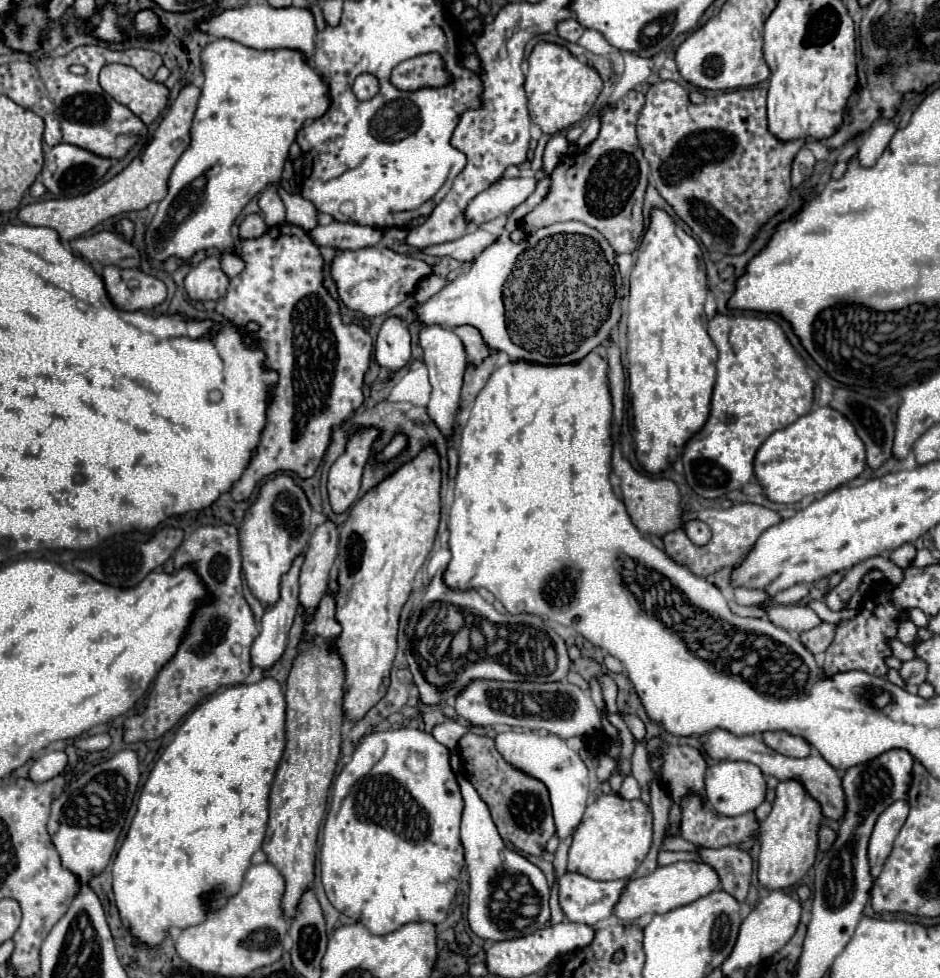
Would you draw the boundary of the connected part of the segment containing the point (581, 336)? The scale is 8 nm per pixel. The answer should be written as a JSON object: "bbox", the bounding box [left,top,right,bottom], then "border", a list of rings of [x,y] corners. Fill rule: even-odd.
{"bbox":[413,222,619,364],"border":[[[557,222],[557,224],[551,224],[547,228],[539,228],[535,234],[527,236],[523,242],[519,244],[513,244],[509,240],[509,234],[499,234],[499,240],[489,246],[487,250],[483,250],[469,272],[457,276],[453,282],[445,284],[445,288],[441,292],[437,292],[435,296],[431,296],[431,300],[423,302],[423,304],[413,304],[413,314],[417,316],[417,322],[421,326],[431,326],[431,324],[439,324],[439,326],[449,326],[449,328],[455,328],[455,326],[461,326],[461,324],[471,324],[475,326],[487,346],[491,350],[501,350],[501,352],[507,352],[511,360],[519,360],[519,358],[525,358],[529,362],[535,362],[535,364],[569,364],[569,362],[577,362],[581,360],[583,356],[587,356],[595,346],[599,346],[603,340],[607,340],[611,336],[611,330],[613,326],[619,322],[619,294],[617,294],[617,278],[615,278],[615,256],[613,256],[613,248],[611,244],[605,240],[605,236],[601,232],[597,232],[595,228],[583,224],[583,222]]]}

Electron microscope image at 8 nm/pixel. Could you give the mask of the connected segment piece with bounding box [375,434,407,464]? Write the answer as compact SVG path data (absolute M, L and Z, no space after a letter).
M395 434L393 440L375 456L375 460L381 462L381 464L385 464L385 462L389 462L391 458L399 456L405 448L407 448L407 436L405 436L405 434Z

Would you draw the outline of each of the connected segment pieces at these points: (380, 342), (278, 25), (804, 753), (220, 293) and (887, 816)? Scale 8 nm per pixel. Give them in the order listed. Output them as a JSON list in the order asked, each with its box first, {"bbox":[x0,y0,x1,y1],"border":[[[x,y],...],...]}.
[{"bbox":[375,318,411,372],"border":[[[387,318],[375,342],[375,362],[389,372],[399,372],[411,358],[411,334],[399,318]]]},{"bbox":[201,6,315,60],"border":[[[243,6],[235,10],[225,10],[213,16],[209,22],[201,24],[203,32],[209,32],[217,38],[229,38],[243,46],[255,50],[275,50],[291,48],[303,52],[305,60],[311,60],[313,42],[315,42],[315,20],[309,8],[273,8],[273,6]]]},{"bbox":[763,732,811,758],"border":[[[765,732],[763,734],[763,740],[769,748],[773,748],[775,752],[779,754],[785,754],[785,756],[793,756],[793,758],[807,758],[811,748],[809,744],[799,738],[799,736],[791,736],[787,732]]]},{"bbox":[185,256,229,302],"border":[[[209,256],[197,266],[193,266],[185,278],[185,292],[189,294],[191,300],[197,302],[223,298],[227,286],[229,286],[229,278],[223,274],[219,266],[219,258],[215,256]]]},{"bbox":[869,800,907,878],"border":[[[897,800],[893,802],[877,820],[873,834],[871,834],[871,842],[869,842],[869,864],[871,864],[871,876],[877,878],[881,868],[883,868],[883,860],[887,860],[887,856],[891,854],[895,836],[899,834],[899,828],[905,824],[907,820],[907,802]]]}]

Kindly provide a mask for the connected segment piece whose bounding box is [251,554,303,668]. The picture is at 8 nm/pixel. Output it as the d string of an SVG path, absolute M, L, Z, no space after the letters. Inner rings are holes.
M299 554L293 564L291 564L291 570L281 578L281 598L277 600L277 604L269 606L261 618L261 632L259 636L255 638L253 646L251 646L251 662L253 666L261 666L261 668L271 668L283 654L285 650L285 644L287 644L287 634L289 634L289 628L297 616L297 610L299 610L299 568L303 564L303 554Z

